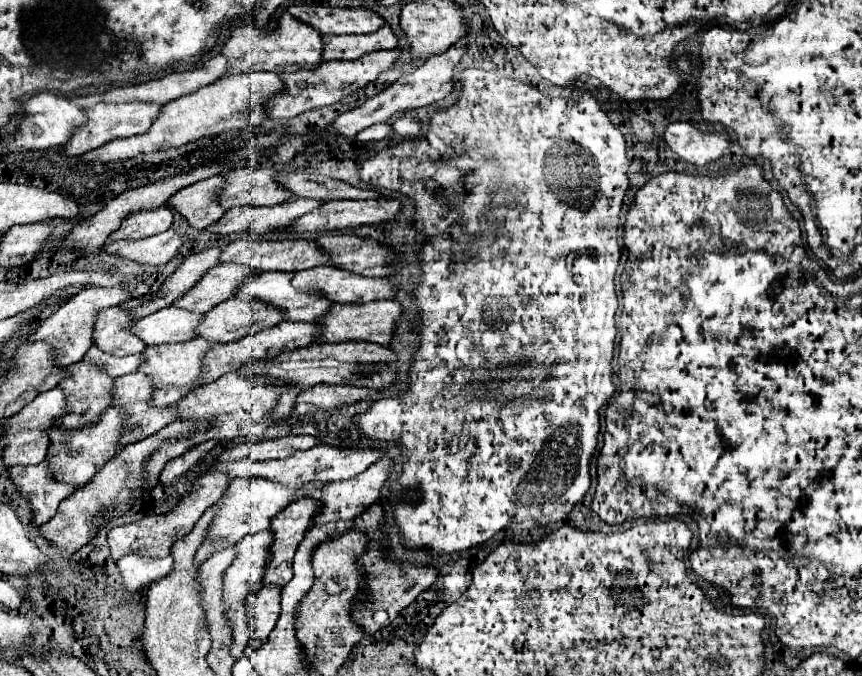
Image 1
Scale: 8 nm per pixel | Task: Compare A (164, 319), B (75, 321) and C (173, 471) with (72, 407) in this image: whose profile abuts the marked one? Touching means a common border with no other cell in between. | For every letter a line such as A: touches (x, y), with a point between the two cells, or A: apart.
A: apart
B: touches (73, 362)
C: apart

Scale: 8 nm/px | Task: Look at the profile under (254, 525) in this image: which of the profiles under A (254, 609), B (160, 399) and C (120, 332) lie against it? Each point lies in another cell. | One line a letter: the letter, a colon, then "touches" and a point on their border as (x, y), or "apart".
A: apart
B: apart
C: apart

